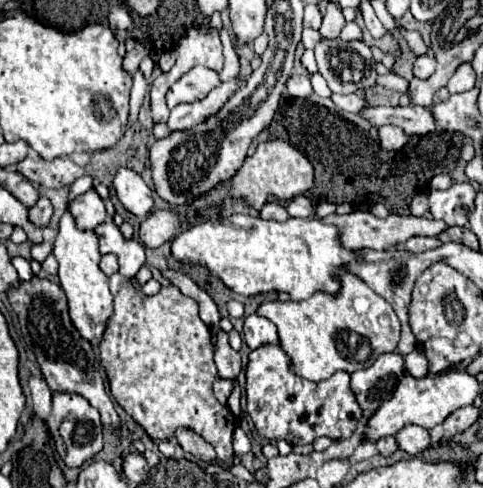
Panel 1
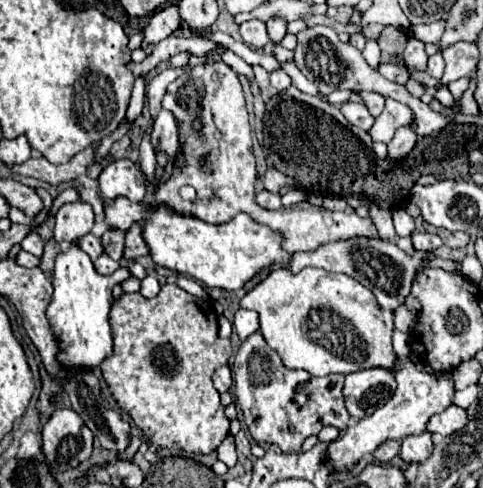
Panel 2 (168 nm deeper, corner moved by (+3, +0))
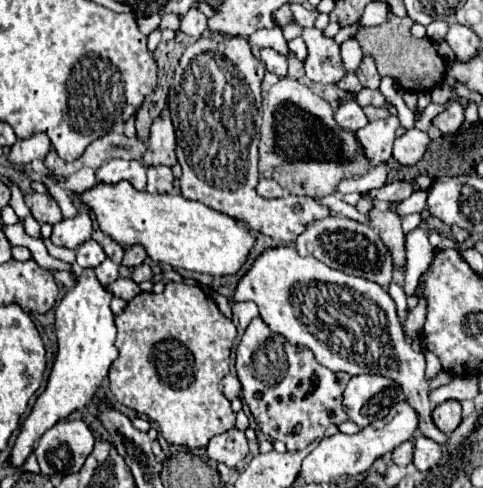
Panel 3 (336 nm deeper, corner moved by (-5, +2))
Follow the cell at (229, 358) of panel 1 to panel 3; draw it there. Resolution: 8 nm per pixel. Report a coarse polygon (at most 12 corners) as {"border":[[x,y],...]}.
{"border":[[234,373],[220,381],[222,391],[230,401],[240,395],[240,381]]}

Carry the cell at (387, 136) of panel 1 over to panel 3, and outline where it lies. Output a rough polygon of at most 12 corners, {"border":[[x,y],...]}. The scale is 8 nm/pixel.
{"border":[[408,129],[394,141],[392,157],[400,165],[422,159],[430,139]]}

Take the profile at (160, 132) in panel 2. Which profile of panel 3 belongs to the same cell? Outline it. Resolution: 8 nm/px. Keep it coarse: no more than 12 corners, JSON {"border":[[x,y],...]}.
{"border":[[170,115],[152,123],[144,163],[174,167],[176,149]]}

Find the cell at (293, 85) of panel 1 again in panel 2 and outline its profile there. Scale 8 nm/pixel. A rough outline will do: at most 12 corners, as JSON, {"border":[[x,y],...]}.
{"border":[[284,71],[270,73],[274,89],[284,91],[292,79]]}

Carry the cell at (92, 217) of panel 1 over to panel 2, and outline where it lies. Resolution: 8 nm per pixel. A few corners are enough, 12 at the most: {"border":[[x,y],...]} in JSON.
{"border":[[66,203],[56,213],[54,239],[76,241],[94,225],[88,203]]}

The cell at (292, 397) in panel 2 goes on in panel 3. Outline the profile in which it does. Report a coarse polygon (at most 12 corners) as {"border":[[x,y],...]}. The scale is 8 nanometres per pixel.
{"border":[[254,317],[236,375],[290,451],[348,419],[348,373]]}

